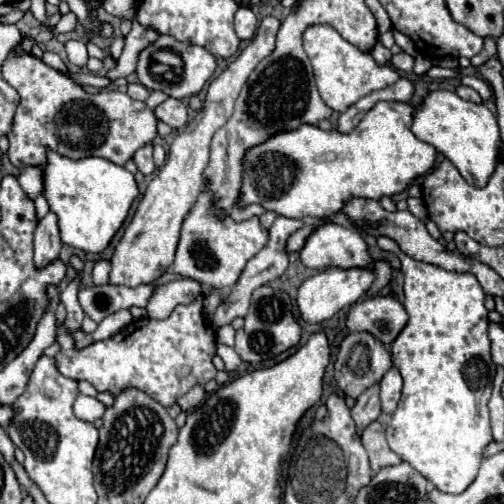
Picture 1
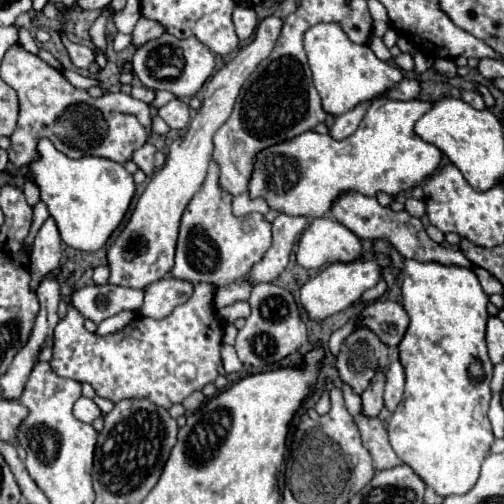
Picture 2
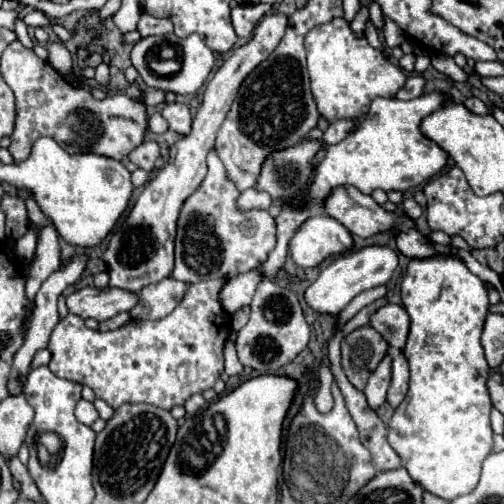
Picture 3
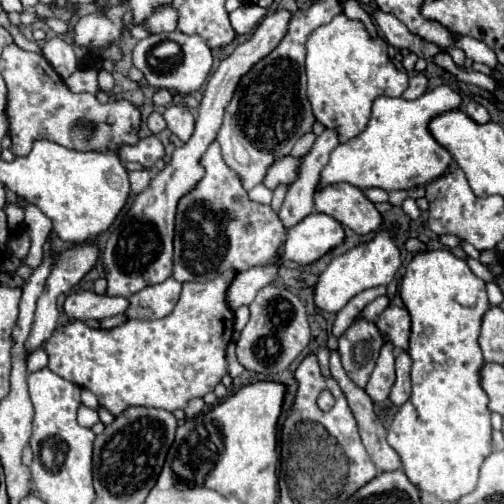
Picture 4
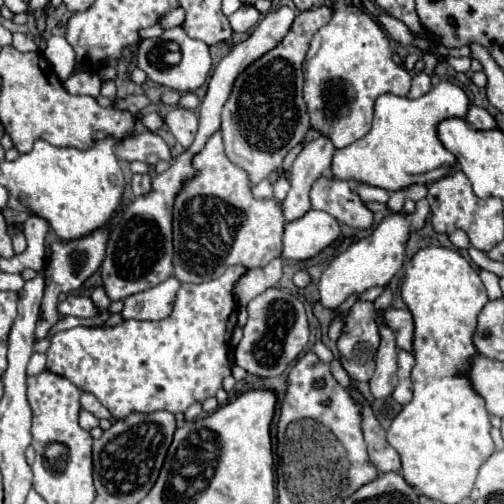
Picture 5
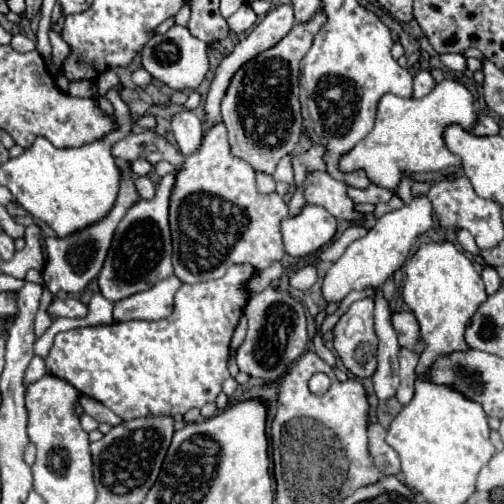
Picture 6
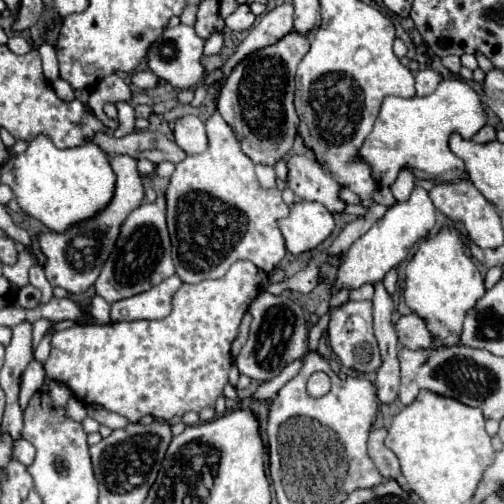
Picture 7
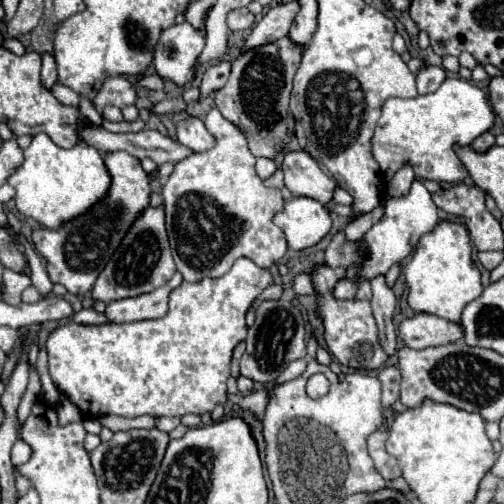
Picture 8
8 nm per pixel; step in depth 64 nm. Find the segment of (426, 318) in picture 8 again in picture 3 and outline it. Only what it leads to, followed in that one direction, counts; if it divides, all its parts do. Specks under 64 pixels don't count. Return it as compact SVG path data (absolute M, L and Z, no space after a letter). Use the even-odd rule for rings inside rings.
M388 302L382 308L378 308L376 312L372 312L370 326L376 328L376 332L380 332L380 336L384 336L384 340L390 346L402 348L406 342L406 336L408 336L410 318L402 306Z

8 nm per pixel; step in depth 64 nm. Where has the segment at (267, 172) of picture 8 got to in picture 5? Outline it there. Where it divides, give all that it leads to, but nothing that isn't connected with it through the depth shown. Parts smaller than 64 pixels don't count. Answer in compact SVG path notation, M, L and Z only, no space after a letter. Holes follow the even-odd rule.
M262 180L260 184L256 184L252 188L252 194L258 198L258 200L268 200L272 198L272 182L270 180Z

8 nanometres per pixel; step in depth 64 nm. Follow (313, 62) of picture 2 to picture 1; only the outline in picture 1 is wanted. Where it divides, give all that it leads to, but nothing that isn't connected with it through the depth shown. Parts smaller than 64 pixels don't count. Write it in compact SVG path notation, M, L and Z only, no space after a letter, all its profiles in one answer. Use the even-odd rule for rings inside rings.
M306 30L304 32L304 52L314 68L314 78L322 100L336 112L348 110L366 94L392 86L400 76L392 66L378 66L374 58L360 52L356 46L348 44L336 30Z

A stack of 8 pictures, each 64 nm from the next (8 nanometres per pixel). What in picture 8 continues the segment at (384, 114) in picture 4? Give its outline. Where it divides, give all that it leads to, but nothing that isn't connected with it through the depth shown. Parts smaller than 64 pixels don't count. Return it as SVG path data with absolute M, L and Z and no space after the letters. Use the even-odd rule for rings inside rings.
M446 78L442 86L432 94L416 96L410 100L388 98L384 102L382 116L372 136L372 156L380 166L384 182L390 182L404 164L410 164L416 178L420 180L450 184L460 182L468 176L468 172L454 154L452 144L458 142L468 146L476 136L490 130L492 124L494 112L478 86L462 78Z

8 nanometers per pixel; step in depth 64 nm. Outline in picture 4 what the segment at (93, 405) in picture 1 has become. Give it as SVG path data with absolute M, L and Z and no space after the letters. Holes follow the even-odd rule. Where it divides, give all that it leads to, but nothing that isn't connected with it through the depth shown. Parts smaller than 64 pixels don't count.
M82 404L78 408L78 424L86 426L86 428L92 428L96 422L98 422L98 412L94 408L88 408L88 406Z

